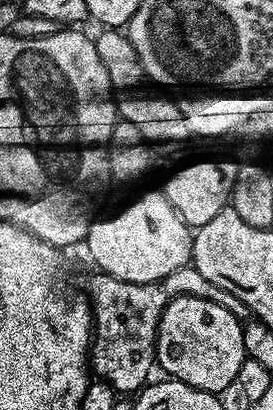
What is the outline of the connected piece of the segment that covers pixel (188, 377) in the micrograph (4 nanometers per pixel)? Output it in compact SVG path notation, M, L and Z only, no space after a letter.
M173 299L169 307L165 307L159 334L155 337L155 360L168 378L184 381L206 393L222 394L222 389L235 385L237 371L241 371L241 363L247 360L240 318L205 299Z

